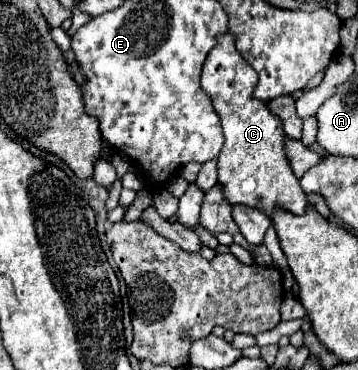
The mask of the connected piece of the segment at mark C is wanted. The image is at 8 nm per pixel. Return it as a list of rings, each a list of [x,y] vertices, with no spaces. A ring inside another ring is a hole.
[[[222,35],[214,51],[210,51],[200,79],[202,91],[212,99],[212,107],[220,117],[226,139],[218,157],[218,185],[222,185],[222,193],[230,205],[260,209],[268,217],[272,217],[274,207],[302,215],[308,199],[284,155],[282,123],[278,123],[266,103],[252,97],[256,83],[258,75],[238,53],[234,35]]]

